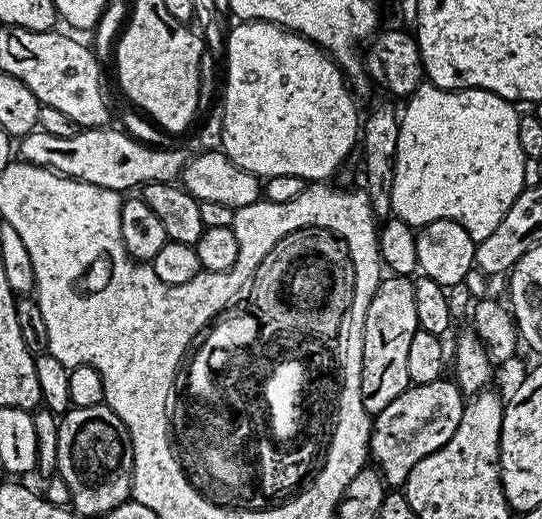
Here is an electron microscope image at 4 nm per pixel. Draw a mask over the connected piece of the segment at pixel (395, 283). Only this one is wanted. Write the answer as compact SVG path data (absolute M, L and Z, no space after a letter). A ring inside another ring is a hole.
M387 275L372 298L372 306L368 306L368 318L364 318L364 366L360 378L360 398L366 412L377 414L388 406L388 402L392 402L392 398L400 398L400 394L410 387L408 349L412 334L418 330L413 279Z

